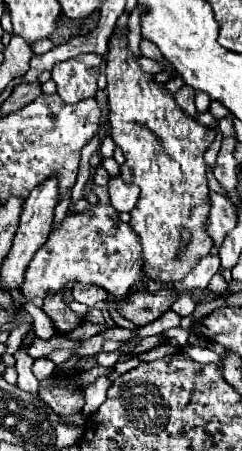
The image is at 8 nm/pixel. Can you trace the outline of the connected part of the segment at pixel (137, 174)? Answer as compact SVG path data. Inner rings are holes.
M116 27L108 41L106 79L110 135L126 155L120 177L142 189L138 205L130 213L130 225L142 239L144 273L148 279L164 285L180 281L198 259L210 253L214 243L206 233L210 189L204 153L212 145L216 133L184 113L174 95L168 93L164 85L158 85L154 75L142 71L138 57L128 49L128 27ZM180 227L186 227L192 233L188 247L182 245Z

